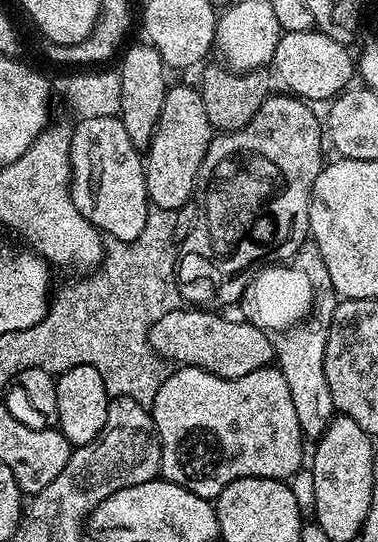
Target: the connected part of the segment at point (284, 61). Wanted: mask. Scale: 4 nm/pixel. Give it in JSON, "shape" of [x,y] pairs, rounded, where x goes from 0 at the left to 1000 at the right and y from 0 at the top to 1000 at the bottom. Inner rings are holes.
{"shape":[[[844,54],[751,59],[720,111],[722,125],[778,177],[817,190],[860,183],[870,186],[902,172],[929,153],[931,138],[939,138],[937,103],[913,89],[878,63]]]}

